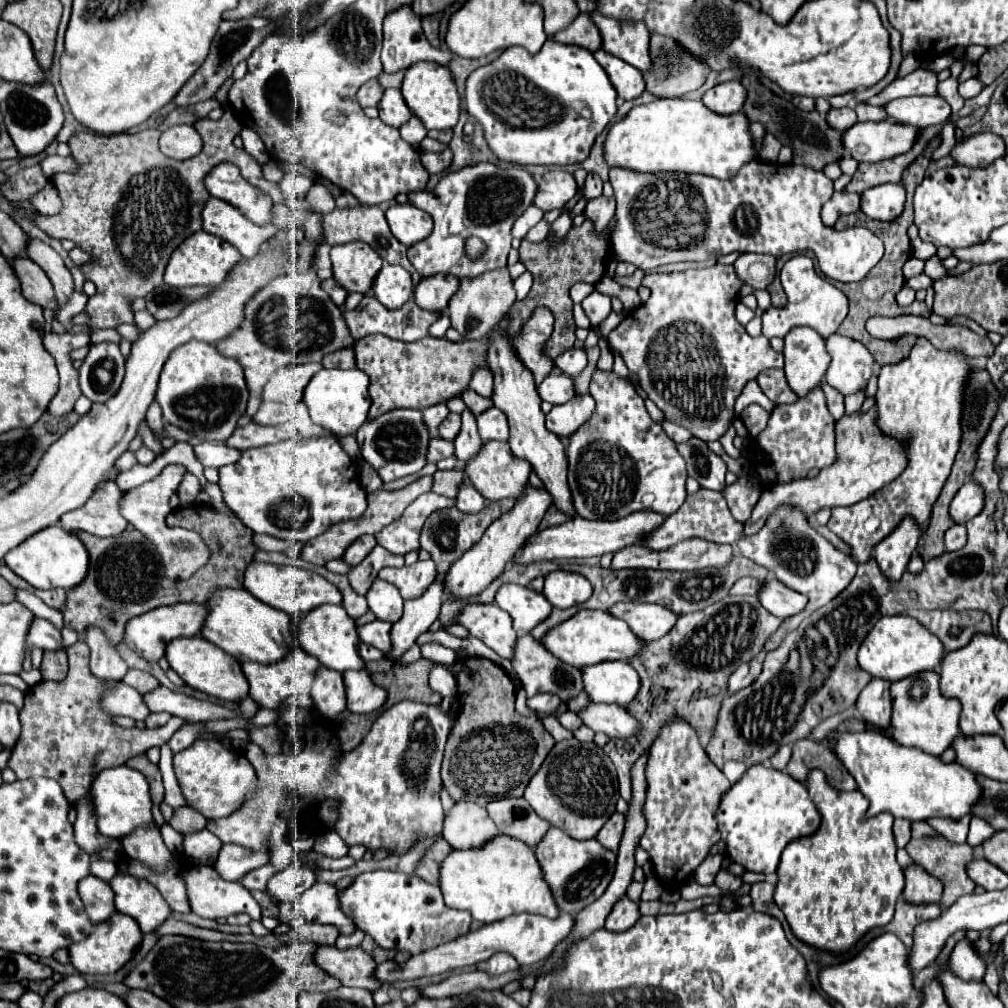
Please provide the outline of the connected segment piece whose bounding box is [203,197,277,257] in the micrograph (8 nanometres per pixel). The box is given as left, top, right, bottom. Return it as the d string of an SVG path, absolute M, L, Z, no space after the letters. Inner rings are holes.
M209 199L203 209L203 231L231 243L243 257L253 257L259 247L277 233L275 225L255 225L241 215L239 209L221 201Z

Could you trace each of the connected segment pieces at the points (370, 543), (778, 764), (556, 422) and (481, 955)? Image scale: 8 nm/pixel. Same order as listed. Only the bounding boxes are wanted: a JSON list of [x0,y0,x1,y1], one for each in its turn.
[[343,535,377,565],[771,745,791,771],[547,395,595,437],[375,913,573,983]]

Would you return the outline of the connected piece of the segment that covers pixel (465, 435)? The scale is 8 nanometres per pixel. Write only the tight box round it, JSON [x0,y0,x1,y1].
[455,409,483,465]

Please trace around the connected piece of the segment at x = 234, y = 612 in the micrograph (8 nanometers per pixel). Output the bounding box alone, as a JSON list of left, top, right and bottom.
[201,589,295,665]

